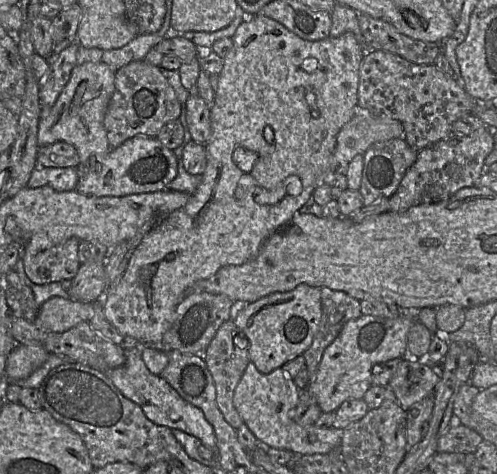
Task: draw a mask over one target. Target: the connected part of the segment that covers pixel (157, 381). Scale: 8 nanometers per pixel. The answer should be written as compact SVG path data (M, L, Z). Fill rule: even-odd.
M135 343L124 345L125 363L105 371L115 387L128 399L138 404L146 417L157 425L178 429L201 440L202 444L214 452L218 458L217 439L212 425L203 411L184 400L170 384L159 375L149 371L141 358L141 348Z

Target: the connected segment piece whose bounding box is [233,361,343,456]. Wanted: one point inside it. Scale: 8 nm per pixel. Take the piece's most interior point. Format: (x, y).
(263, 400)

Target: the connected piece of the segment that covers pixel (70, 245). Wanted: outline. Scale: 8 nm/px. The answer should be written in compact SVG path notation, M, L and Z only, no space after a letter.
M72 237L36 254L23 254L28 278L38 285L72 280L81 264L78 259L79 242L78 238Z

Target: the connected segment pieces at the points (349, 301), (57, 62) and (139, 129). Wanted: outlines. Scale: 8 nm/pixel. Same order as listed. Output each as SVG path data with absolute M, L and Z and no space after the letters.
M320 287L321 320L310 346L303 352L309 381L314 377L324 350L337 337L343 325L362 315L360 302L345 292Z
M71 42L58 54L53 54L49 61L49 68L40 81L40 104L42 108L51 108L65 85L69 81L73 68L77 65L79 45Z
M139 60L116 71L115 90L104 117L104 127L112 149L134 136L156 138L166 123L179 119L180 115L181 104L160 67Z

